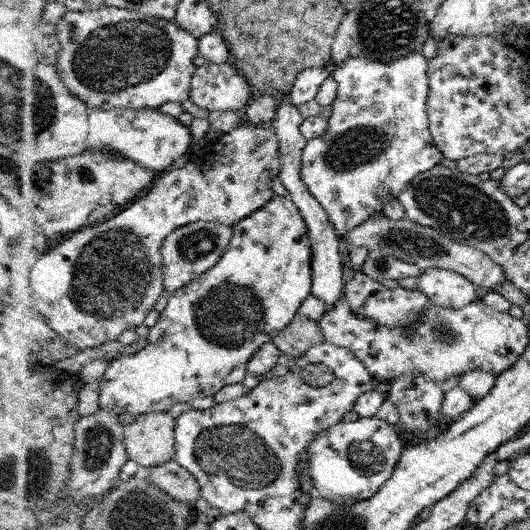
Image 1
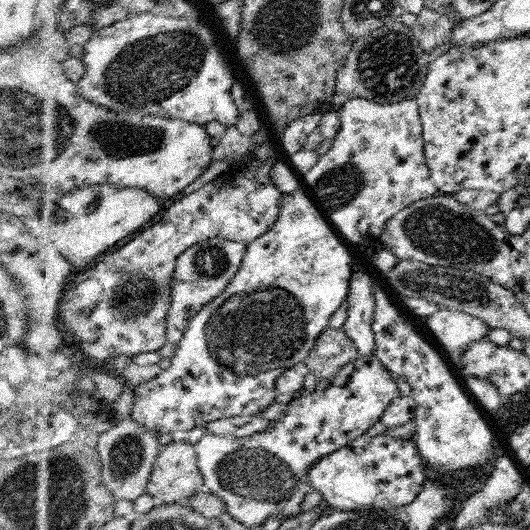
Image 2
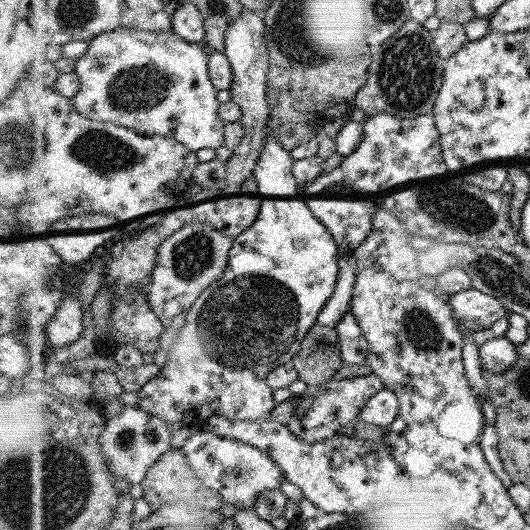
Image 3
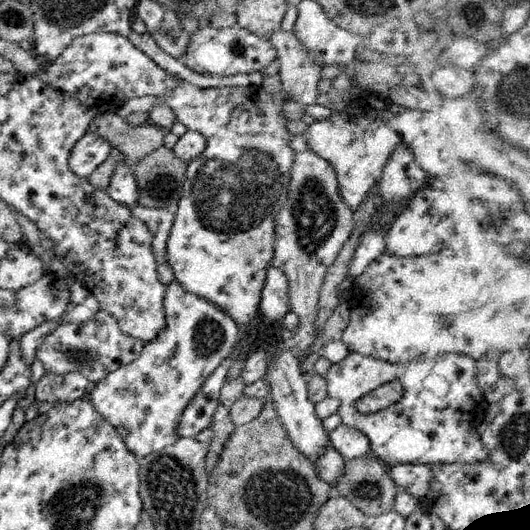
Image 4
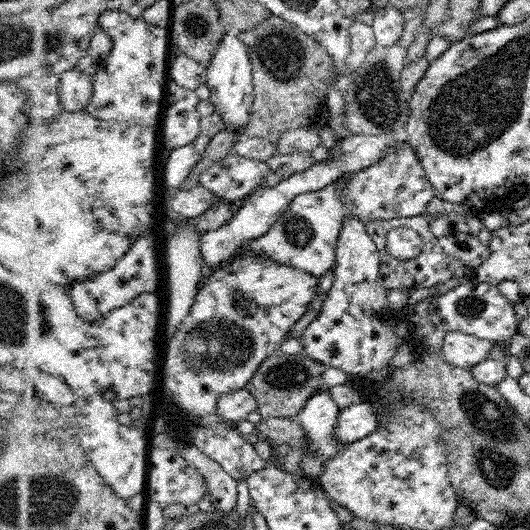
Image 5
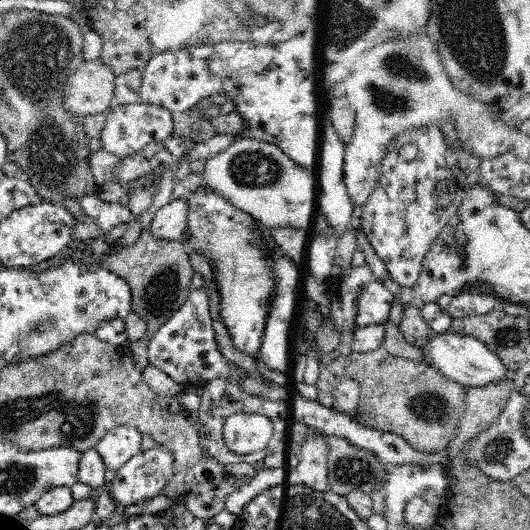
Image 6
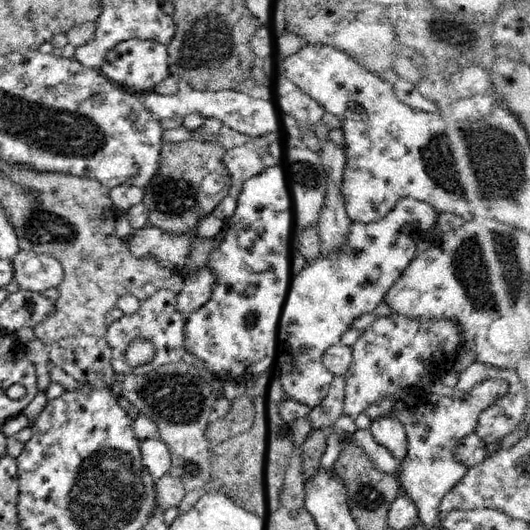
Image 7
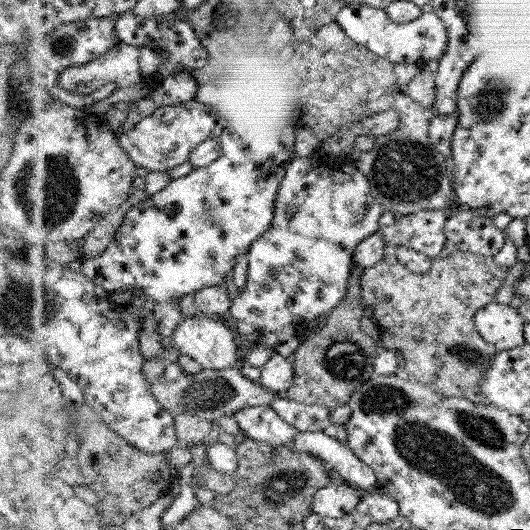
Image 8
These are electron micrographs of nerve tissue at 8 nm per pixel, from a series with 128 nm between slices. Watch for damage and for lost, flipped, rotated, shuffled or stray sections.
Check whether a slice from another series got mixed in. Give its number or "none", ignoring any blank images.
none

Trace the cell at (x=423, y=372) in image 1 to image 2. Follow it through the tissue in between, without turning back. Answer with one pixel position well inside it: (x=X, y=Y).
(x=511, y=371)

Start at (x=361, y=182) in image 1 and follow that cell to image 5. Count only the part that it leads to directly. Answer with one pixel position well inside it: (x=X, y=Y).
(x=307, y=236)

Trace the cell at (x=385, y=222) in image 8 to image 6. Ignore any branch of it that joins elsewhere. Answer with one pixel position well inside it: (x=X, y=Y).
(x=222, y=398)

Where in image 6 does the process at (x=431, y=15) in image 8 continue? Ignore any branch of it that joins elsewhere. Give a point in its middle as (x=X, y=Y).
(x=402, y=483)

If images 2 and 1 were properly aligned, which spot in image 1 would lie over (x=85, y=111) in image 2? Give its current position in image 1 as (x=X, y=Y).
(x=64, y=89)

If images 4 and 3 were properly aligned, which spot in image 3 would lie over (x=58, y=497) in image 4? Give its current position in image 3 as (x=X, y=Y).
(x=520, y=109)

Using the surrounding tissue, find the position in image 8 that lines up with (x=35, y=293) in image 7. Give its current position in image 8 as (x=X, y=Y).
(x=504, y=304)

